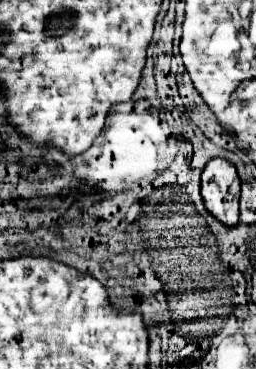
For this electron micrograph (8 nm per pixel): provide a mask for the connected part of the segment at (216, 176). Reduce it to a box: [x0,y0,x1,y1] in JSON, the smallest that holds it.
[202,157,240,225]

